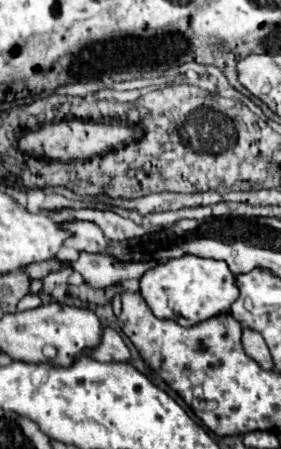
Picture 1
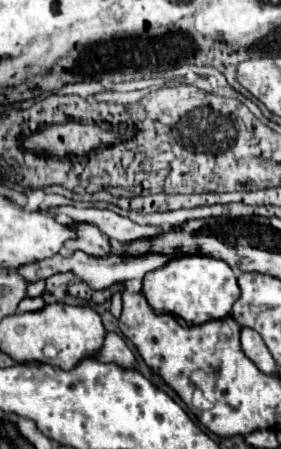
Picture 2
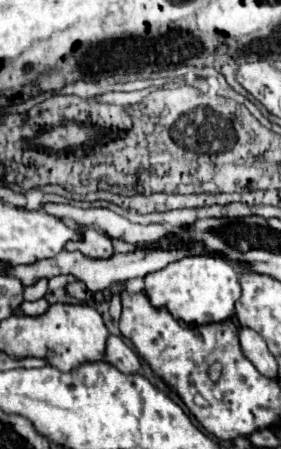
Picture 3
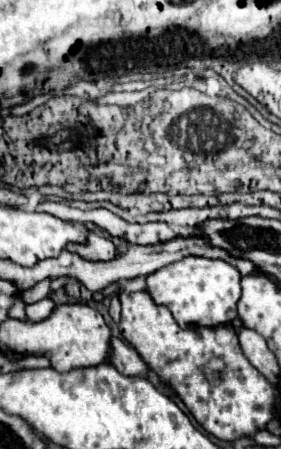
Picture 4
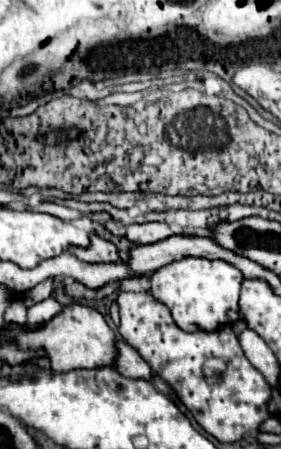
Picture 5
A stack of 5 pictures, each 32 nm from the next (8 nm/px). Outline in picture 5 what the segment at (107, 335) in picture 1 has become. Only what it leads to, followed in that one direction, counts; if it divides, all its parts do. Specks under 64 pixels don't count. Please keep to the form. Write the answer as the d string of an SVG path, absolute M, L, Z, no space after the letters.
M122 340L118 342L118 372L132 380L152 380L154 370L150 364L130 346L126 346Z

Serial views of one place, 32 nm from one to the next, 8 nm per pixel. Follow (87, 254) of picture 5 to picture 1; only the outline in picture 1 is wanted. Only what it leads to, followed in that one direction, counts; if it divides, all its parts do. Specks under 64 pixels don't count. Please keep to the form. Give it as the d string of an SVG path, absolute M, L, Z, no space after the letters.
M70 220L62 224L66 230L74 232L74 236L70 236L64 246L82 250L82 252L90 252L90 254L102 254L108 248L108 238L102 234L102 230L92 224L92 222L78 222L78 220Z

